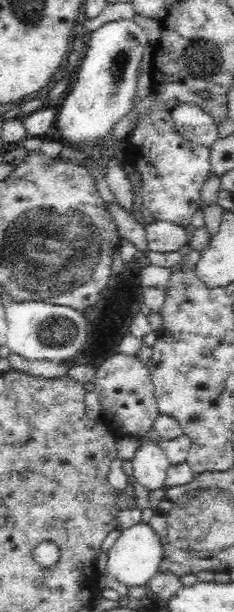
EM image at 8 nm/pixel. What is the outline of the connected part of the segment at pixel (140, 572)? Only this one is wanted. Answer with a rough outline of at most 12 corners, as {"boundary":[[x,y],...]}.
{"boundary":[[149,524],[121,529],[107,573],[144,586],[159,572],[160,537]]}

